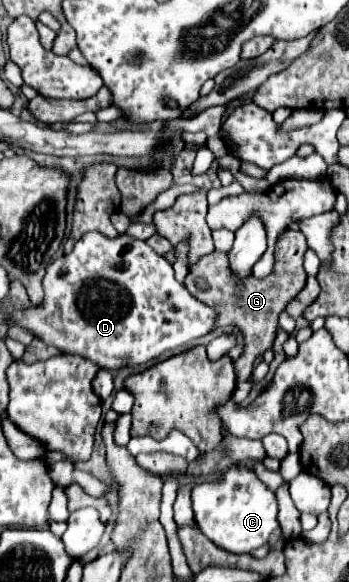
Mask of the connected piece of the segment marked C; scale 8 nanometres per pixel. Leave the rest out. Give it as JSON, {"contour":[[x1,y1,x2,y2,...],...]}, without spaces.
{"contour":[[228,469,222,479,196,485,192,489,192,509,200,531,228,553,250,553,278,529,276,497,252,469]]}

